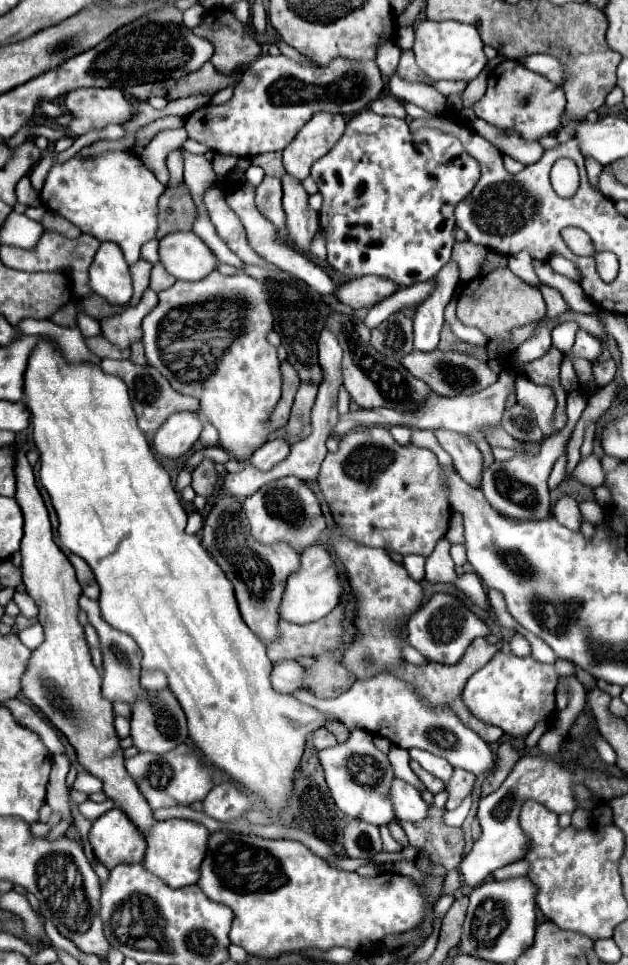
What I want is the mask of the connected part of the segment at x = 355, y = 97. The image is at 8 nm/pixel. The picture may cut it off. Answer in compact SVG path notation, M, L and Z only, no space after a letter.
M260 55L256 61L248 65L248 69L242 73L240 83L234 89L234 95L230 101L222 105L204 105L190 113L184 121L184 129L188 131L188 139L194 139L206 147L210 147L216 153L222 155L236 155L236 157L254 157L268 151L282 151L302 129L302 125L312 117L312 113L324 109L330 113L358 113L366 109L376 97L380 97L384 89L384 81L380 75L380 69L376 61L348 61L348 59L336 59L328 65L300 65L284 55Z

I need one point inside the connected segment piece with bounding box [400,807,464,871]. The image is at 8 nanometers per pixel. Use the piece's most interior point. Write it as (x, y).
(443, 844)

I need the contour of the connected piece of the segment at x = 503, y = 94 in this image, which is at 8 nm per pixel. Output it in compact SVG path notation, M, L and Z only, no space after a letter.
M502 61L496 71L490 71L488 73L488 91L486 95L474 105L474 113L488 121L490 125L496 125L496 127L502 127L502 129L510 129L514 127L516 131L522 133L524 139L530 139L530 141L538 141L538 137L542 135L548 135L548 133L554 133L560 125L562 125L562 115L564 115L564 109L566 109L566 97L564 97L564 91L562 87L554 85L552 81L548 81L544 75L538 75L530 69L526 69L524 65L520 65L518 61Z

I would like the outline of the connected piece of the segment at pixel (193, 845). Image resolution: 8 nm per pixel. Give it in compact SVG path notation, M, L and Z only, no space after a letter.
M186 819L158 821L146 835L148 849L142 865L172 889L196 883L200 877L200 861L204 859L208 847L208 837L210 837L208 829L194 821L186 821Z

